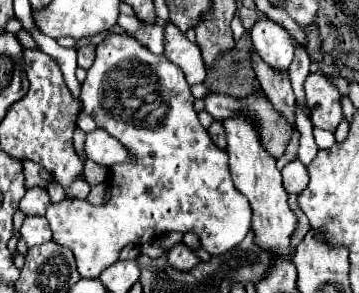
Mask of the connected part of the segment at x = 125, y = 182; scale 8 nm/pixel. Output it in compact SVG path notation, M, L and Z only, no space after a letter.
M129 33L109 35L97 45L97 57L81 85L81 103L83 111L91 115L101 129L119 139L137 159L137 165L113 167L109 177L111 197L107 203L95 207L89 201L61 201L47 207L45 217L51 225L53 241L73 251L81 277L99 277L103 269L119 259L119 251L127 243L143 245L169 231L193 231L209 255L221 255L243 241L251 229L251 205L231 181L227 153L211 141L207 129L199 123L183 71L167 61L165 55L153 55Z

